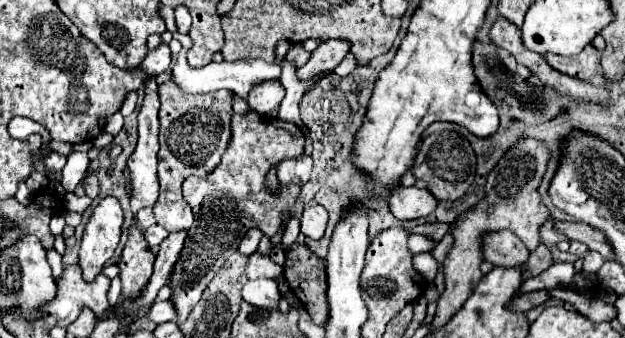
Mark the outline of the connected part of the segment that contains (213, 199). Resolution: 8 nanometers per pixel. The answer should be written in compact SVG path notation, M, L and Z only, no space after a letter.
M258 114L232 116L232 142L220 162L220 166L208 178L188 178L182 186L186 202L194 210L194 226L188 230L180 262L172 272L172 302L178 310L178 322L190 314L192 306L200 300L204 286L214 278L216 270L236 252L242 236L250 228L262 230L266 236L274 236L280 230L280 216L292 208L300 194L296 184L280 184L278 192L272 194L264 184L266 174L284 158L296 158L304 152L304 134L296 124L278 118L260 118Z

